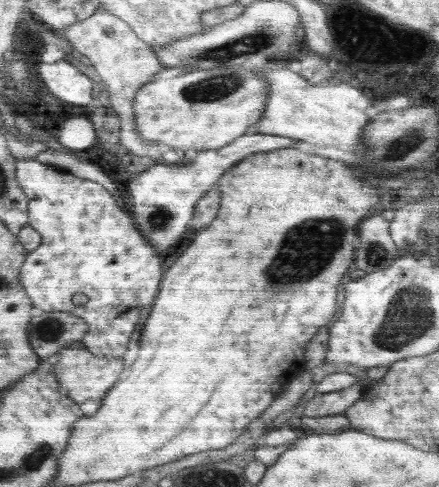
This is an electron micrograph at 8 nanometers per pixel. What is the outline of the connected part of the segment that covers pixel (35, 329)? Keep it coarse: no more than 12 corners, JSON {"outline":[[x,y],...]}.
{"outline":[[46,312],[29,327],[42,360],[88,332],[70,312]]}

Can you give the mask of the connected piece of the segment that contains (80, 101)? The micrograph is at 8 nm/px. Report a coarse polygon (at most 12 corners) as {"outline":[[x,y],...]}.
{"outline":[[66,58],[38,64],[58,102],[86,106],[94,81]]}

